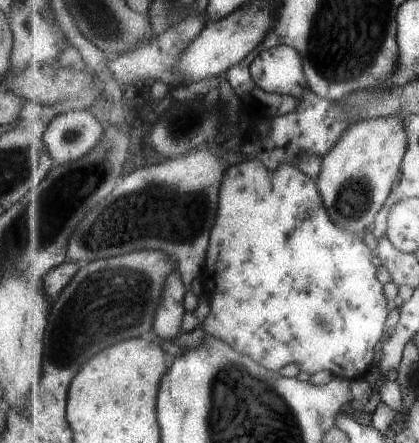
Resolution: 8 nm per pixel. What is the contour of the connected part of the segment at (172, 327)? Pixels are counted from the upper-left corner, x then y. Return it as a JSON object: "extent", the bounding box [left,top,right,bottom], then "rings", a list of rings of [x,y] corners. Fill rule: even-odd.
{"extent":[154,268,188,342],"rings":[[[179,268],[178,271],[174,271],[166,279],[162,305],[160,305],[156,316],[154,330],[159,335],[159,338],[164,339],[164,341],[174,342],[182,334],[186,333],[182,328],[184,316],[188,312],[184,308],[186,295],[188,295],[188,287],[186,287],[182,270]]]}

